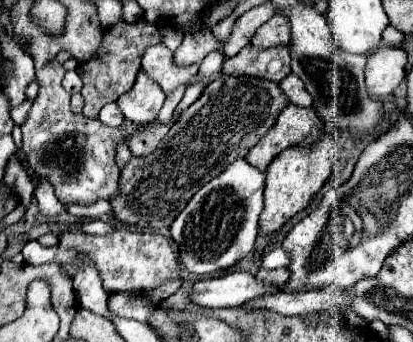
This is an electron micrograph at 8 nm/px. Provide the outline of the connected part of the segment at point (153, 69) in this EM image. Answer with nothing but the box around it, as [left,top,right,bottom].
[142,45,198,95]

